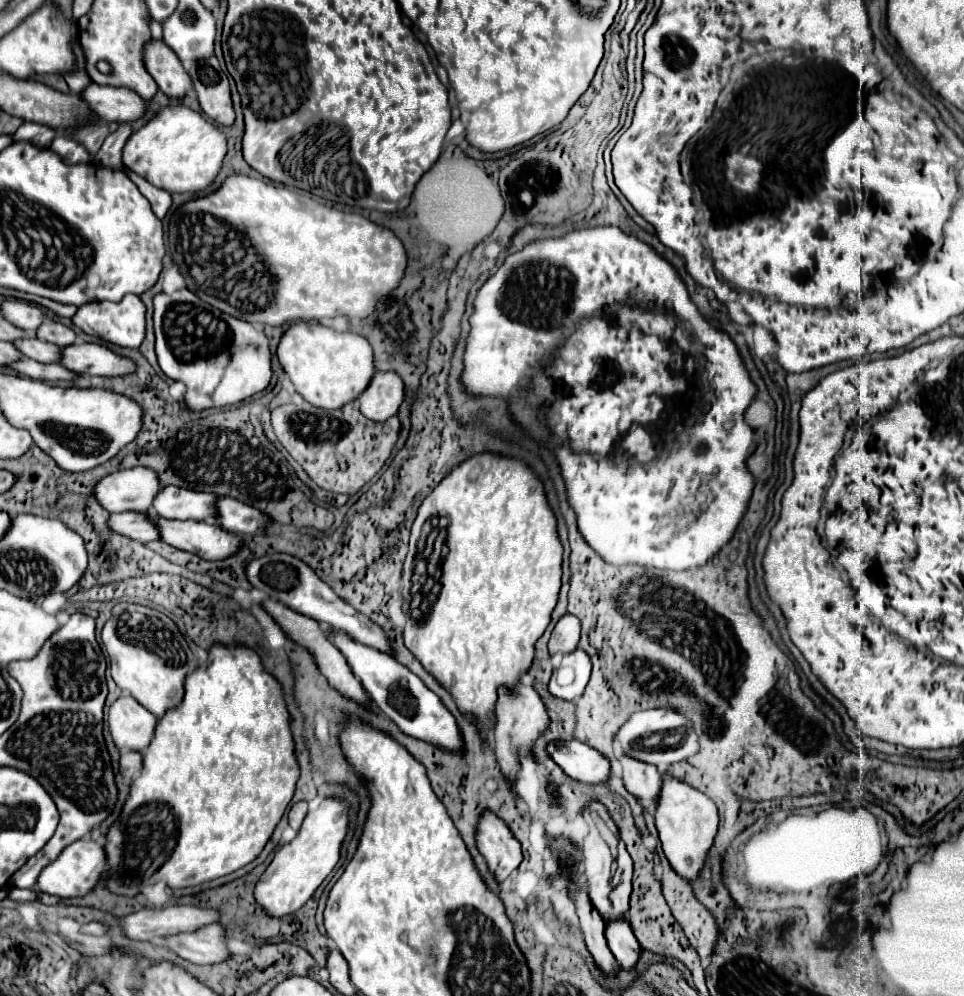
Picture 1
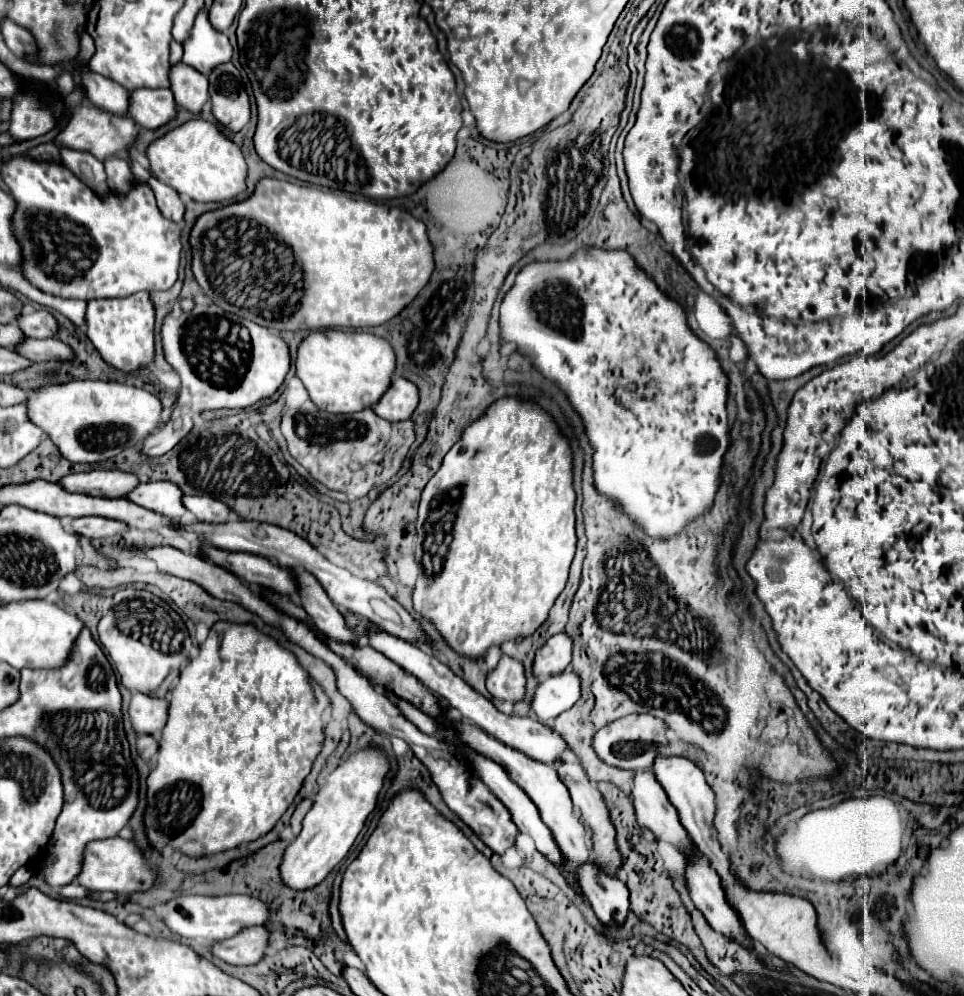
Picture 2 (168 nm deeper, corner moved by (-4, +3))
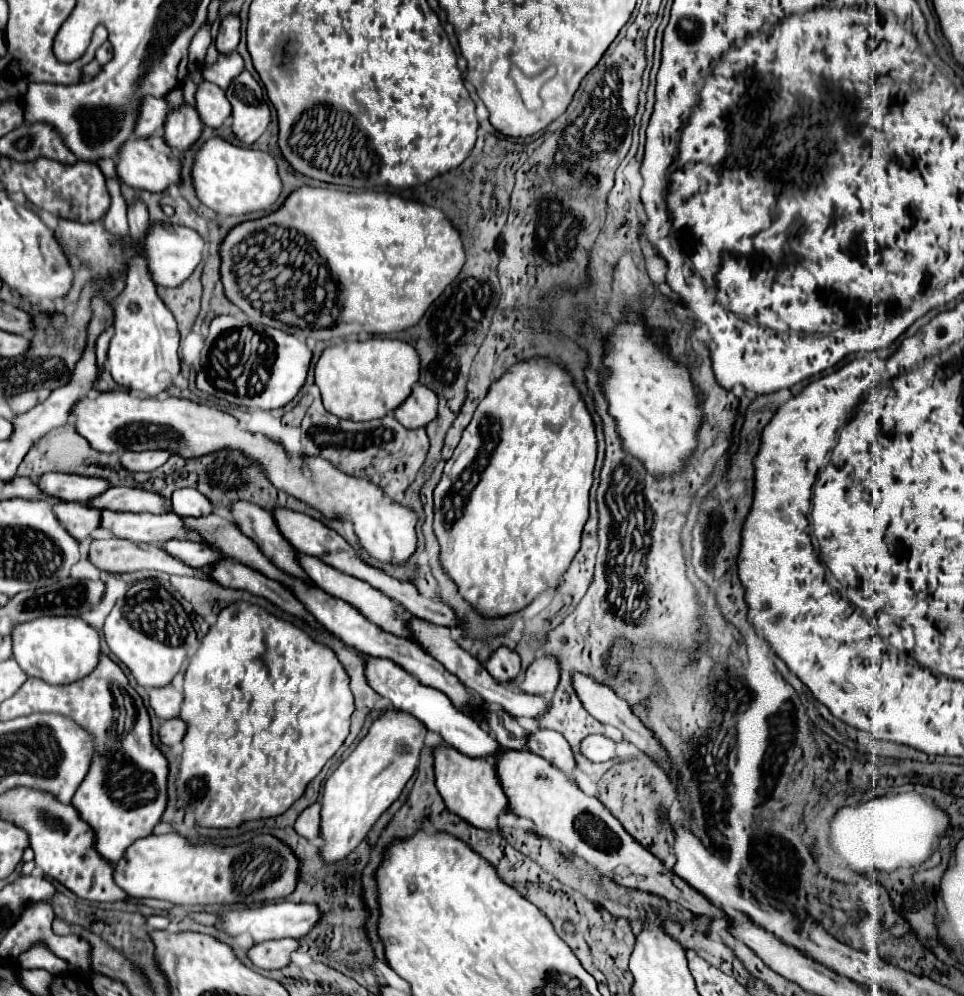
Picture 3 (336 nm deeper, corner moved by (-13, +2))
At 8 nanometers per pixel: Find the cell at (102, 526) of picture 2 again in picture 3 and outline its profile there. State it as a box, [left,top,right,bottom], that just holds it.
[53,502,101,540]

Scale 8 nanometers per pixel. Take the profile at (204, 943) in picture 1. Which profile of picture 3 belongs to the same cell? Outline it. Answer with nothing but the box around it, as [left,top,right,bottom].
[247,938,297,970]

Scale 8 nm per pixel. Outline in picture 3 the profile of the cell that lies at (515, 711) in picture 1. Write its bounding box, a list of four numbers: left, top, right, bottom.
[485,646,521,684]

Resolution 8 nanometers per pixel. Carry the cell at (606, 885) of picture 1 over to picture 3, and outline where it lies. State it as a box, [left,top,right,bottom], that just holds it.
[529,730,577,780]

